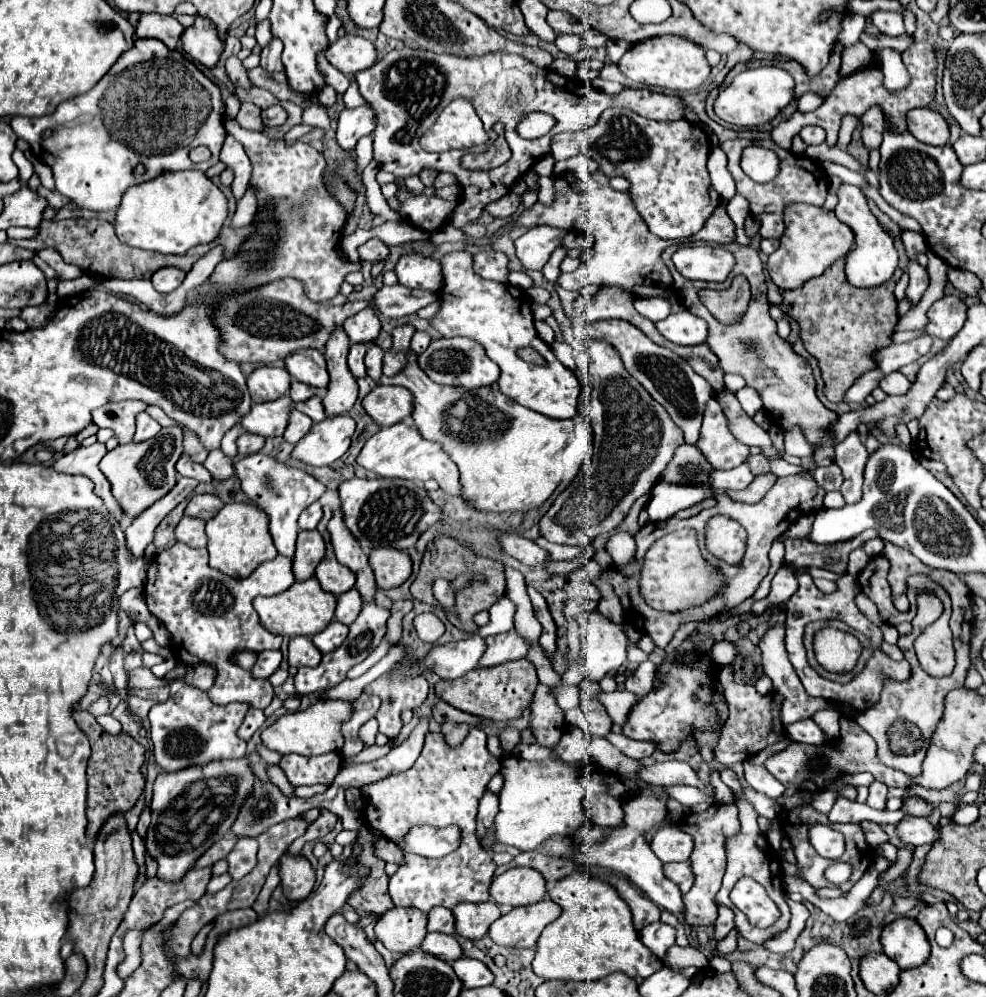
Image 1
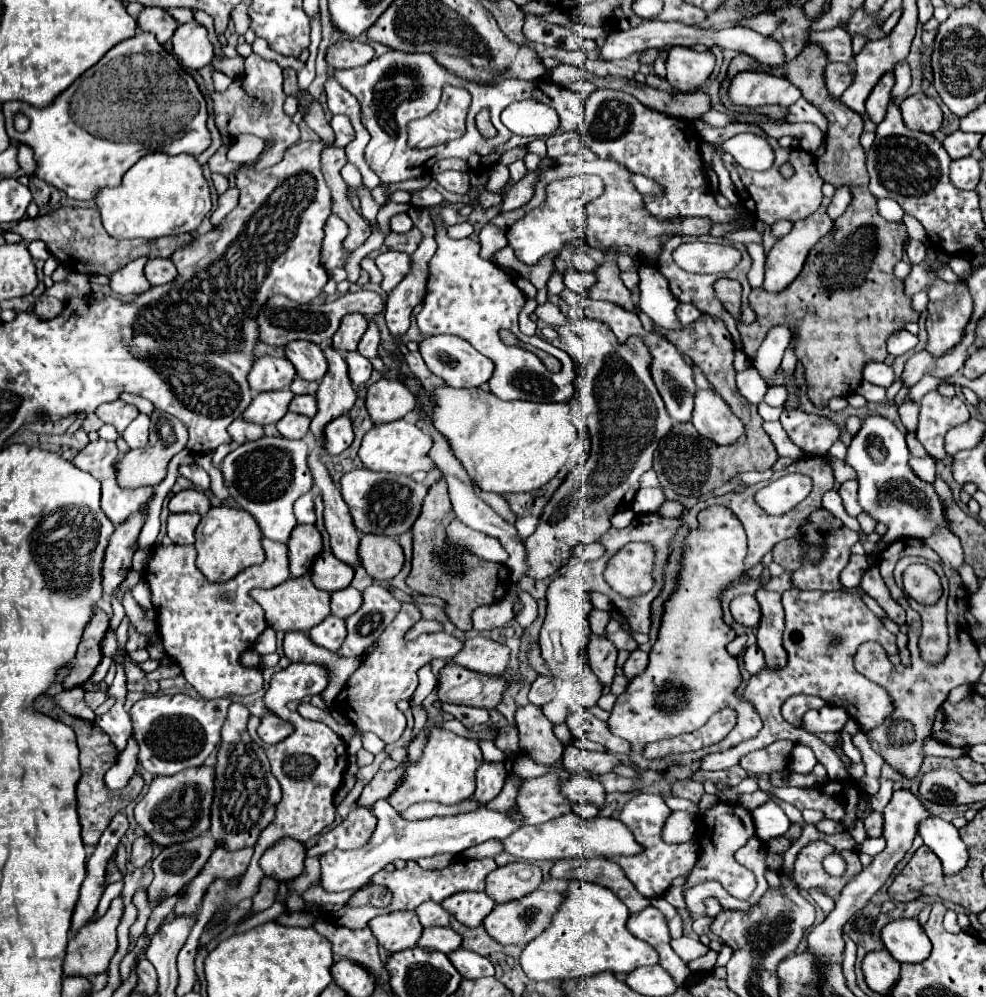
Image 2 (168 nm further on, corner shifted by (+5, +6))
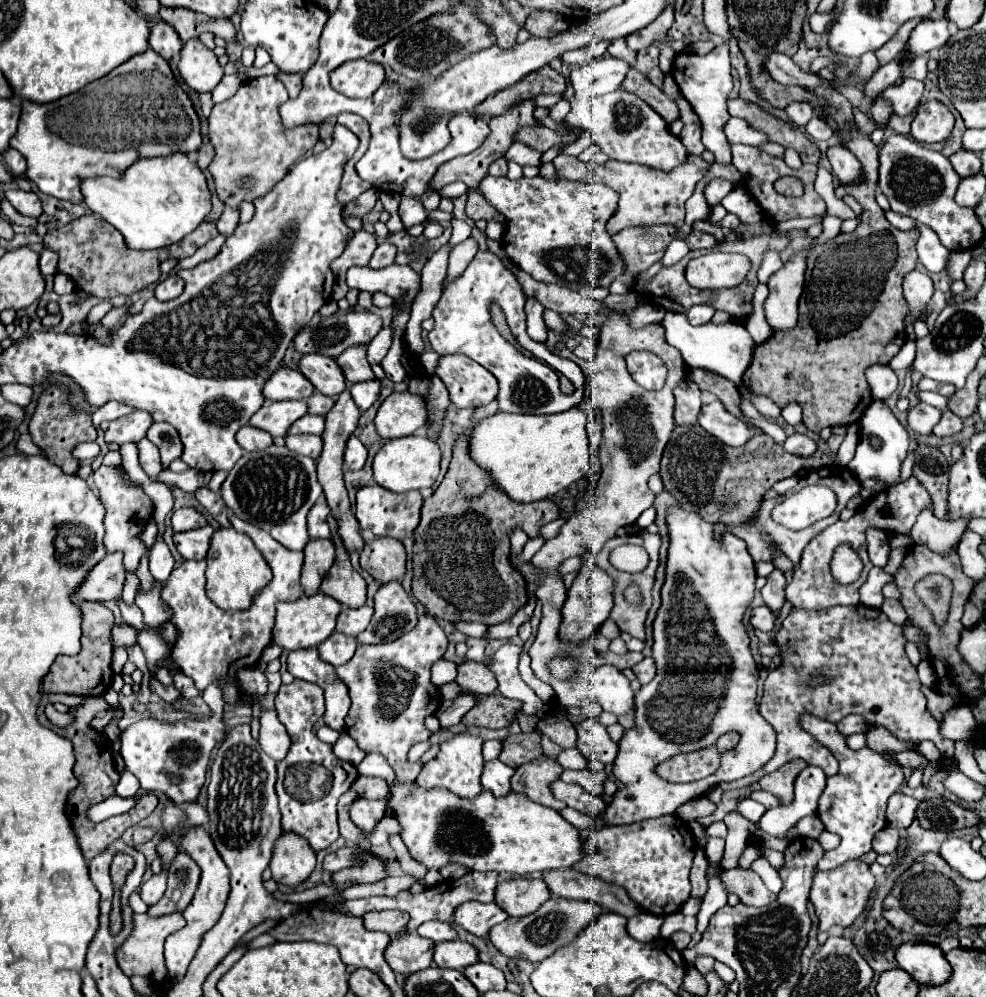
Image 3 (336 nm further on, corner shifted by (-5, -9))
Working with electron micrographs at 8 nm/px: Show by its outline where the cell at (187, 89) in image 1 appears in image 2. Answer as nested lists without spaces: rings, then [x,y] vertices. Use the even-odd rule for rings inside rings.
[[[143,31],[117,43],[97,65],[65,89],[51,107],[35,109],[21,101],[9,101],[3,103],[3,113],[7,119],[7,135],[35,151],[35,177],[83,201],[95,199],[97,189],[117,187],[125,171],[153,151],[197,157],[211,145],[211,133],[207,129],[209,113],[203,93],[185,67],[159,45],[153,33]],[[75,93],[77,123],[71,109]],[[17,113],[23,113],[31,121],[25,133],[13,127]]]

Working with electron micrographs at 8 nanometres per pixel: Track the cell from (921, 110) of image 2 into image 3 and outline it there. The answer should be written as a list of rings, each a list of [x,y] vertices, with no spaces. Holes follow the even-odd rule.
[[[929,100],[917,106],[915,120],[911,124],[911,134],[919,142],[943,142],[951,134],[953,124],[955,118],[951,110],[937,100]]]

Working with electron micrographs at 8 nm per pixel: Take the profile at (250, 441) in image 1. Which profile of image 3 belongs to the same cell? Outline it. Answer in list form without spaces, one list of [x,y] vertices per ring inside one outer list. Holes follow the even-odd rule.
[[[243,426],[239,432],[237,432],[237,442],[243,450],[247,452],[255,452],[255,450],[265,450],[273,444],[271,440],[271,434],[269,432],[263,432],[255,426]]]

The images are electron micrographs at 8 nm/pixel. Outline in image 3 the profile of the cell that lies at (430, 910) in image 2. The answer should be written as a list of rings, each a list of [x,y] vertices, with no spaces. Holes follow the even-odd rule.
[[[425,922],[417,928],[417,934],[423,938],[429,938],[433,942],[457,940],[457,932],[449,922]]]

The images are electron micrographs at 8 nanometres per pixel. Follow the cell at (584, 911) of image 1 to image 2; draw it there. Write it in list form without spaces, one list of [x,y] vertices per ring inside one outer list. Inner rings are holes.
[[[569,879],[565,899],[551,925],[523,949],[521,967],[529,979],[561,981],[585,979],[601,971],[631,973],[641,965],[655,965],[657,951],[629,933],[627,919],[629,909],[613,891],[597,883]]]

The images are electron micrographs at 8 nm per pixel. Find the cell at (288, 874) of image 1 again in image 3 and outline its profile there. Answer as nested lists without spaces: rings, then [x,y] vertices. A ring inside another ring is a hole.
[[[281,832],[275,840],[273,858],[269,864],[273,880],[285,886],[299,886],[315,868],[315,850],[295,832]]]

